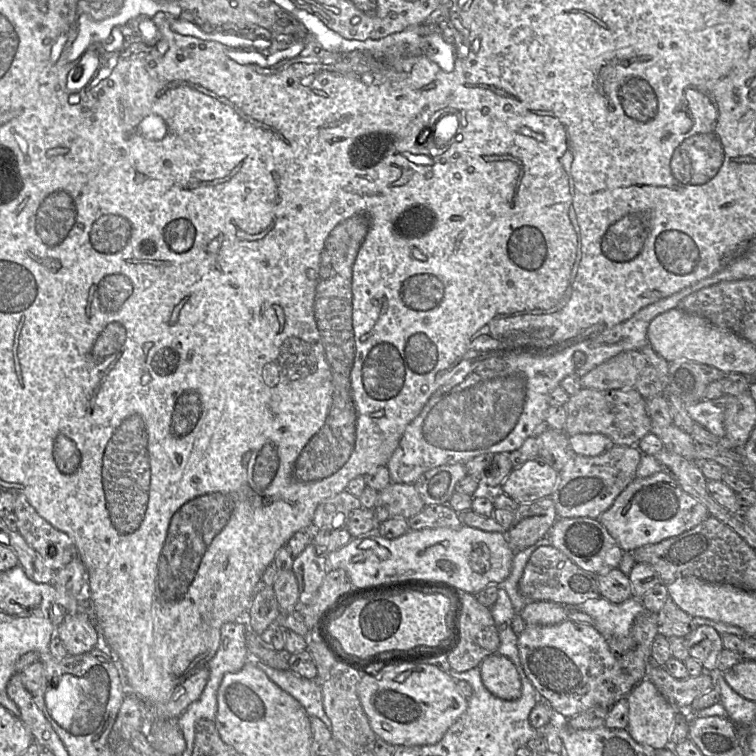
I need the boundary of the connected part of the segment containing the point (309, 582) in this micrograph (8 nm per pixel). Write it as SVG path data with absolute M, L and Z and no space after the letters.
M311 543L294 558L292 570L298 582L299 605L309 605L329 571L326 555L319 554Z

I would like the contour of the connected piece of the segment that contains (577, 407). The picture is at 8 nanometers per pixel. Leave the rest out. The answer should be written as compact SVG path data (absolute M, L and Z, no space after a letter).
M582 387L576 394L570 395L566 403L567 419L565 433L568 436L582 433L598 433L609 437L614 444L636 446L648 433L651 433L652 421L647 413L646 400L635 389L596 390Z

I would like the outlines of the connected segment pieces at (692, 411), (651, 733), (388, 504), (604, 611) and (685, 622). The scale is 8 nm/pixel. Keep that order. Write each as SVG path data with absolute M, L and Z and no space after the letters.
M729 395L713 400L704 399L697 404L686 405L686 411L695 423L701 424L718 437L724 437L724 411L728 402Z
M648 679L641 680L627 696L630 736L639 744L660 750L670 746L676 710Z
M390 483L385 489L379 491L374 508L379 523L388 519L410 519L425 507L413 484Z
M599 597L579 605L562 605L568 611L582 611L593 619L594 628L606 639L615 655L633 648L630 630L635 617L644 609L641 600L629 598L615 604Z
M668 596L658 613L658 634L666 638L671 636L685 638L696 627L693 617L680 609L673 599Z

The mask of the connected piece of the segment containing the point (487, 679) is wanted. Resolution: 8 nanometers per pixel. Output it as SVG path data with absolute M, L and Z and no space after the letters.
M495 653L486 657L479 668L483 685L492 695L507 701L520 698L521 679L510 659Z

